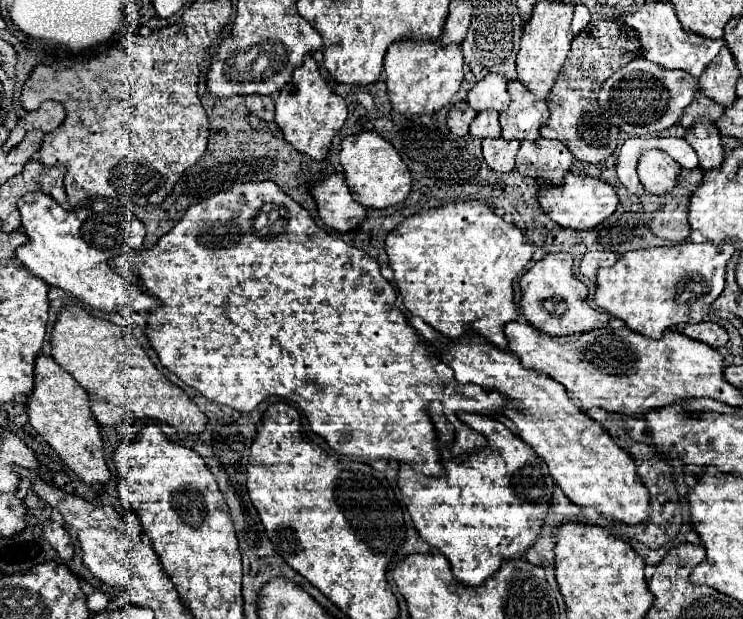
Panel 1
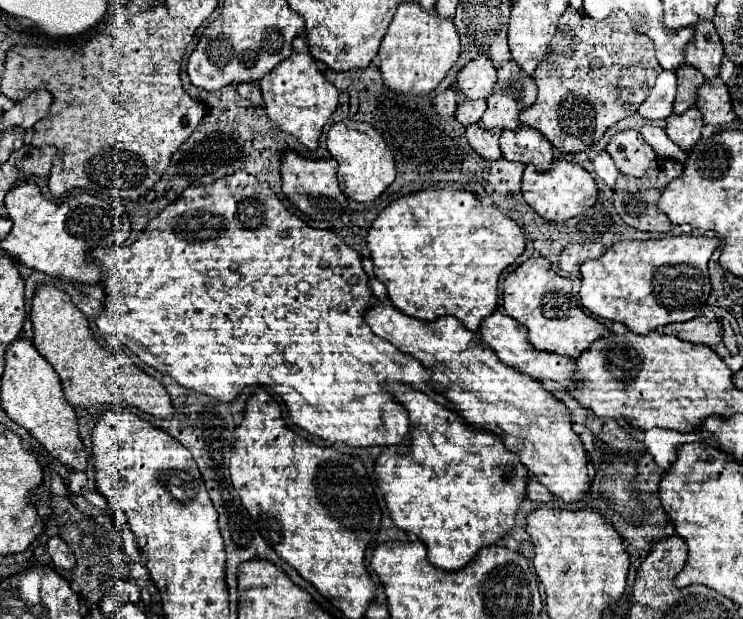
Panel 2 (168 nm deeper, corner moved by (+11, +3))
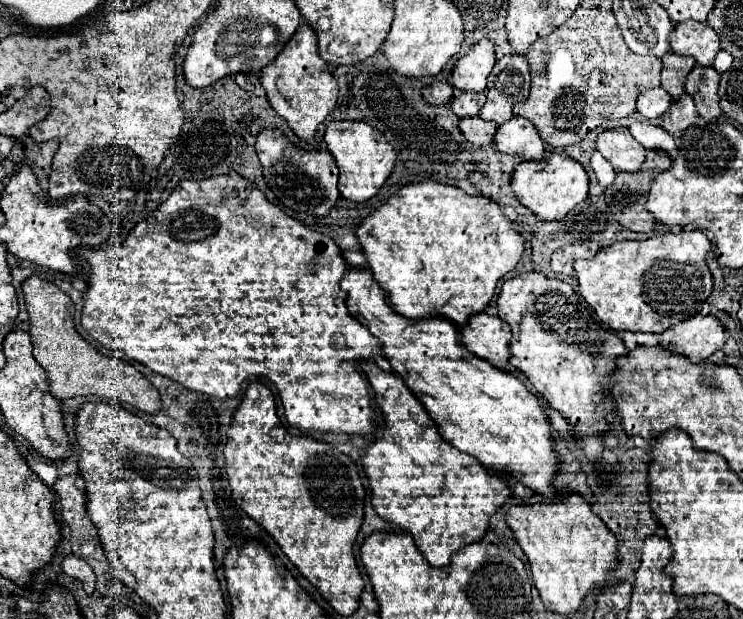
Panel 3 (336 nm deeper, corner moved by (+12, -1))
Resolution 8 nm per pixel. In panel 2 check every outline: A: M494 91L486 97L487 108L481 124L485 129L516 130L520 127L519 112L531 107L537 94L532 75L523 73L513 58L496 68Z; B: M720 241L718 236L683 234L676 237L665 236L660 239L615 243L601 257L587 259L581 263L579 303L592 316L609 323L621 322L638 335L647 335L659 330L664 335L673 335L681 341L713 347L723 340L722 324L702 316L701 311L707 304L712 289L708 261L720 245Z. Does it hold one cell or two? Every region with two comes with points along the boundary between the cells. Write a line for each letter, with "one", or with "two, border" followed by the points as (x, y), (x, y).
A: one
B: two, border (701, 316), (695, 316), (684, 321), (670, 322), (658, 329)

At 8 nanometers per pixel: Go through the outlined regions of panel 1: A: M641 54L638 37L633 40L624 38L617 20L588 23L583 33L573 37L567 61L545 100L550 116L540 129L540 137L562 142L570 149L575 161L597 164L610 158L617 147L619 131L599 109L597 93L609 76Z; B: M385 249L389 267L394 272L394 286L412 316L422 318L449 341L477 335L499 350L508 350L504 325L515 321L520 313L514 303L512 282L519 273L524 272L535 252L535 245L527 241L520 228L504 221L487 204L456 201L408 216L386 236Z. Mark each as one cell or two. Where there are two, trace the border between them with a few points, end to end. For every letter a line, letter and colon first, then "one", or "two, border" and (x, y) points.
A: one
B: one

